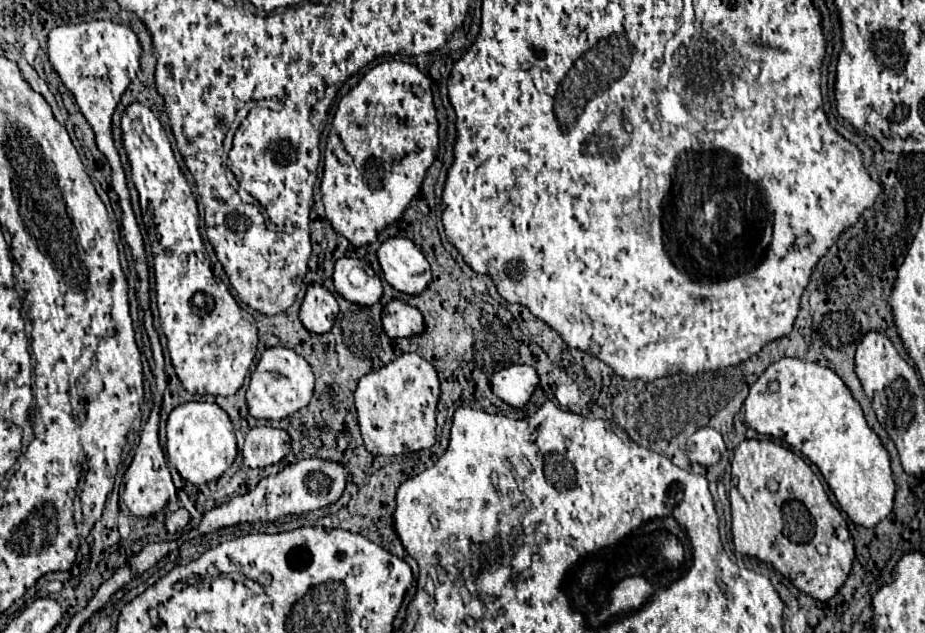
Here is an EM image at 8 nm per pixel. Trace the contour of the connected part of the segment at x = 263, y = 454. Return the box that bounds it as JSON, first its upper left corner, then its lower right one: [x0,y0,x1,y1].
[243,425,291,469]

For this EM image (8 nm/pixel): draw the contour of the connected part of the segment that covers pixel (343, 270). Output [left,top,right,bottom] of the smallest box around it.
[333,257,383,305]

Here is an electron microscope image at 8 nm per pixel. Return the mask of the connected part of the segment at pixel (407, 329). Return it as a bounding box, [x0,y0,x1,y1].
[383,299,423,337]

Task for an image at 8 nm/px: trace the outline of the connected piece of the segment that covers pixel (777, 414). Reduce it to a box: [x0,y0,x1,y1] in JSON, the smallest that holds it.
[745,357,895,529]

